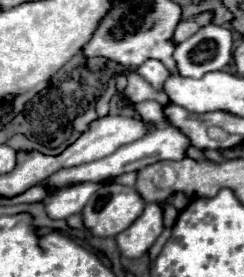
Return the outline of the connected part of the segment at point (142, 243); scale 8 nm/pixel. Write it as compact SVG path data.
M146 204L140 218L130 228L116 236L116 244L126 258L140 258L142 254L148 252L148 248L164 230L162 214L164 210L160 204Z

